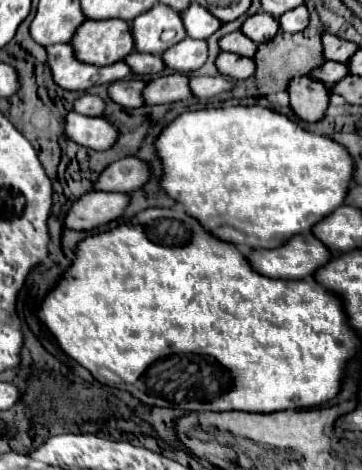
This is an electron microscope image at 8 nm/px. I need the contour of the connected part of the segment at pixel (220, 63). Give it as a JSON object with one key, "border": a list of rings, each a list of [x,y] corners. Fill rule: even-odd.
{"border":[[[221,52],[221,56],[217,58],[217,68],[223,76],[231,76],[235,80],[247,80],[255,74],[255,60],[231,52]]]}

